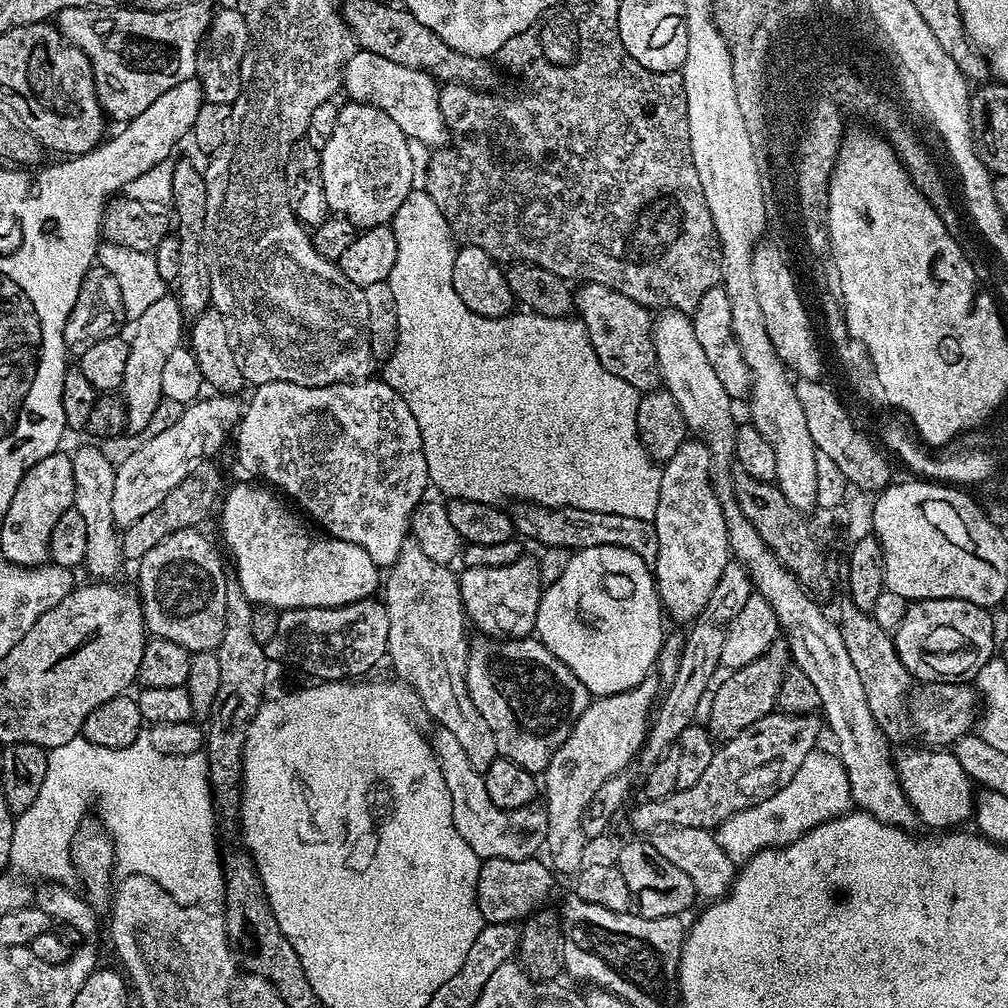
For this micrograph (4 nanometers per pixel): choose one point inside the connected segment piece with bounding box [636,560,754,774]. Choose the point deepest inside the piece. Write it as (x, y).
(700, 658)

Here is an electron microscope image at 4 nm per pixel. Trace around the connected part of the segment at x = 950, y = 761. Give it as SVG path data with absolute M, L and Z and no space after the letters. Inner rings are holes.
M906 748L902 754L894 758L896 773L907 800L911 802L917 819L932 828L946 830L957 827L958 824L973 815L975 809L974 782L958 763L953 751L942 748Z

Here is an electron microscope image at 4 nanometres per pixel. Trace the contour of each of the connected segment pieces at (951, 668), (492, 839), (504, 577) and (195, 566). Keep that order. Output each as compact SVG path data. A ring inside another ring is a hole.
M938 598L937 600L917 600L909 603L906 614L902 618L902 626L898 626L894 633L894 639L896 641L896 649L898 650L898 658L902 658L902 666L906 666L909 677L915 678L917 681L924 682L929 679L928 672L933 672L933 677L936 678L964 678L969 674L975 674L979 672L982 666L986 666L988 661L993 659L994 653L992 652L996 648L996 624L992 621L993 613L987 608L982 606L974 606L974 602L966 602L965 600L959 600L958 598Z
M442 727L431 733L430 743L436 759L440 761L442 778L446 782L446 790L450 790L452 817L458 834L462 834L466 846L480 856L481 861L490 858L510 858L511 860L531 860L545 847L547 838L547 814L543 807L499 808L490 802L490 794L486 794L486 782L482 773L470 766L470 758L466 758L466 750L458 743L458 738L450 734L450 730Z
M522 554L506 566L464 568L458 576L464 615L476 623L477 633L493 638L523 640L536 630L538 606L542 595L540 565L535 555Z
M183 528L158 542L154 550L138 561L140 568L140 588L138 595L144 611L144 627L157 640L178 642L188 653L215 652L222 634L226 630L226 582L224 564L216 553L216 548L196 528Z

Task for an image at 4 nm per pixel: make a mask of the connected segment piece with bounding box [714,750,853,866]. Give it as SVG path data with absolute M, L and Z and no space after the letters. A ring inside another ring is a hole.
M817 750L806 754L802 766L798 766L798 774L794 774L783 792L775 792L769 800L763 800L761 804L746 810L738 810L738 814L726 818L726 822L715 829L718 846L726 850L733 864L744 865L762 848L785 848L790 842L802 838L802 834L814 826L832 820L835 816L842 816L853 807L846 770L839 755L829 752Z

